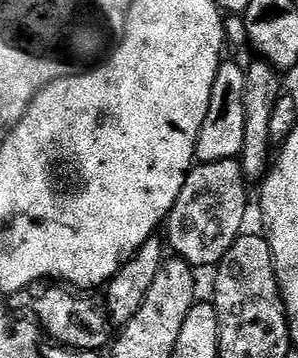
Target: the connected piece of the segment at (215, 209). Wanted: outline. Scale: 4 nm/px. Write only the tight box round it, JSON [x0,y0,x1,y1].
[167,159,249,270]

